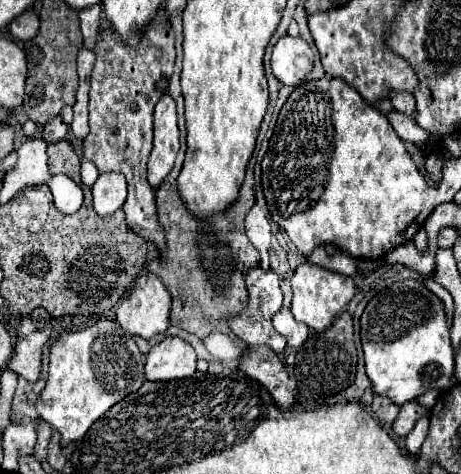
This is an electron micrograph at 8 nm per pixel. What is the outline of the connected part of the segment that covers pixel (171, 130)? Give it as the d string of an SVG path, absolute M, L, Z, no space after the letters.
M165 93L155 105L155 137L153 151L147 163L147 177L151 187L157 187L173 169L179 151L179 129L175 101Z

